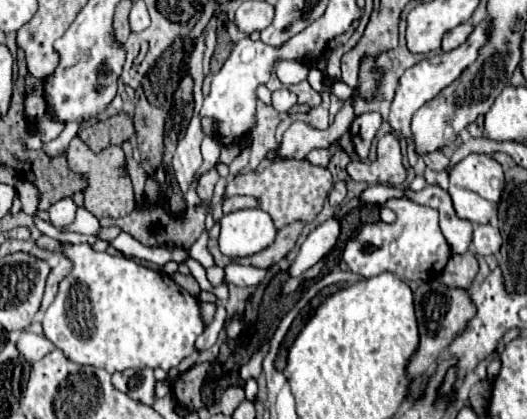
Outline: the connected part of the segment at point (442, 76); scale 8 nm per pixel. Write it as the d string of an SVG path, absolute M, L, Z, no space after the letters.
M481 21L461 47L457 47L457 49L453 49L449 53L439 53L439 55L435 55L431 59L423 59L417 65L413 65L411 69L407 69L403 73L401 81L399 81L399 87L395 91L395 99L391 103L391 113L389 113L389 125L391 125L391 129L395 129L407 141L413 141L413 133L411 133L411 117L413 117L413 113L421 105L425 105L429 99L433 99L441 89L445 89L447 85L451 85L461 75L461 71L467 69L477 59L479 47L487 41L487 33L489 33L487 31L487 21Z

